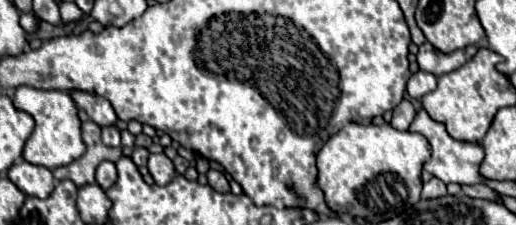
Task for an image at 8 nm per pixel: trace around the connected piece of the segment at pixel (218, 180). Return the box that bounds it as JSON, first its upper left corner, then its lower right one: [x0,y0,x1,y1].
[207,170,231,192]

